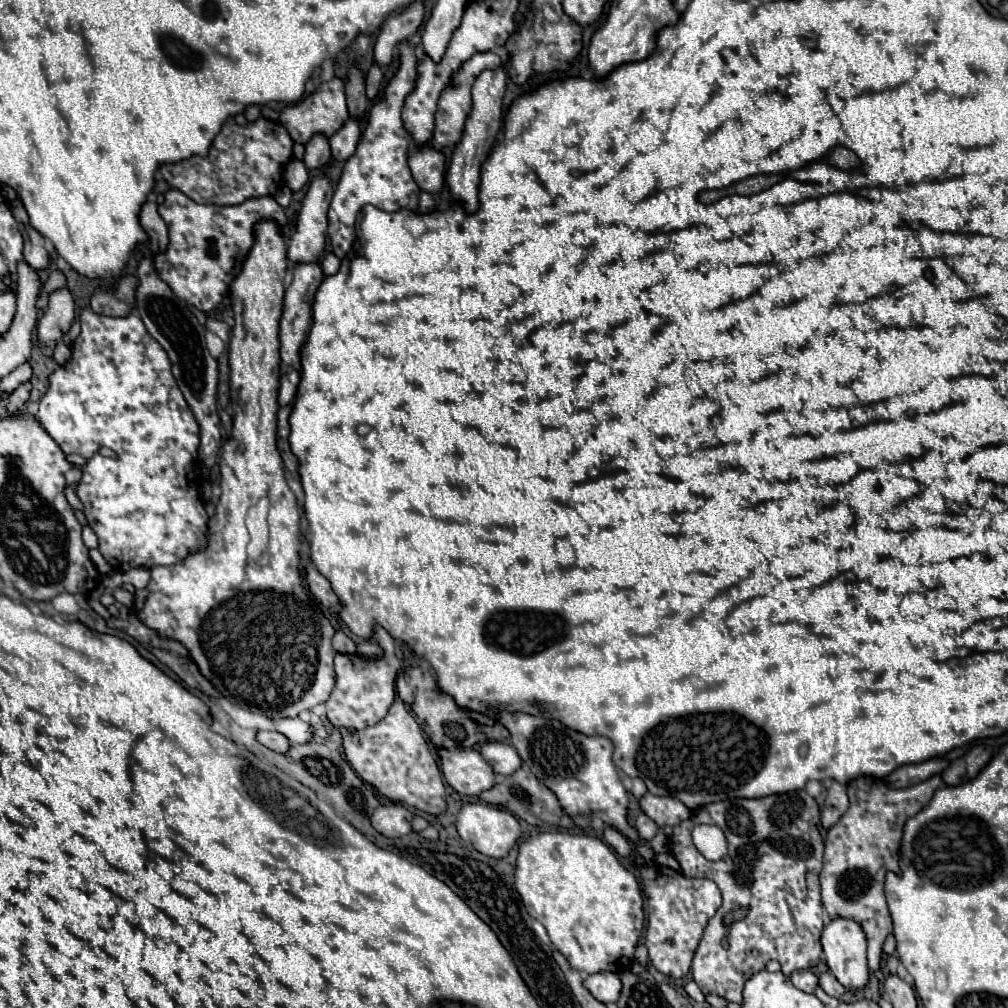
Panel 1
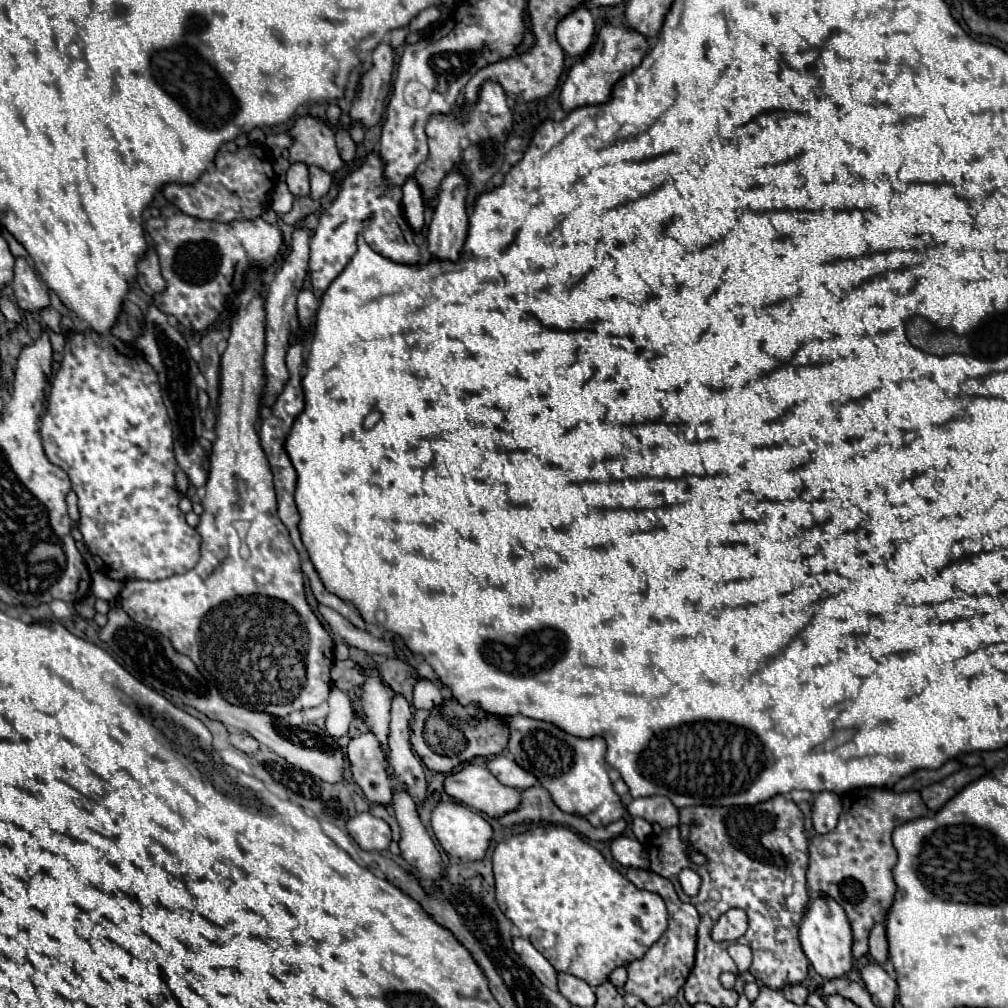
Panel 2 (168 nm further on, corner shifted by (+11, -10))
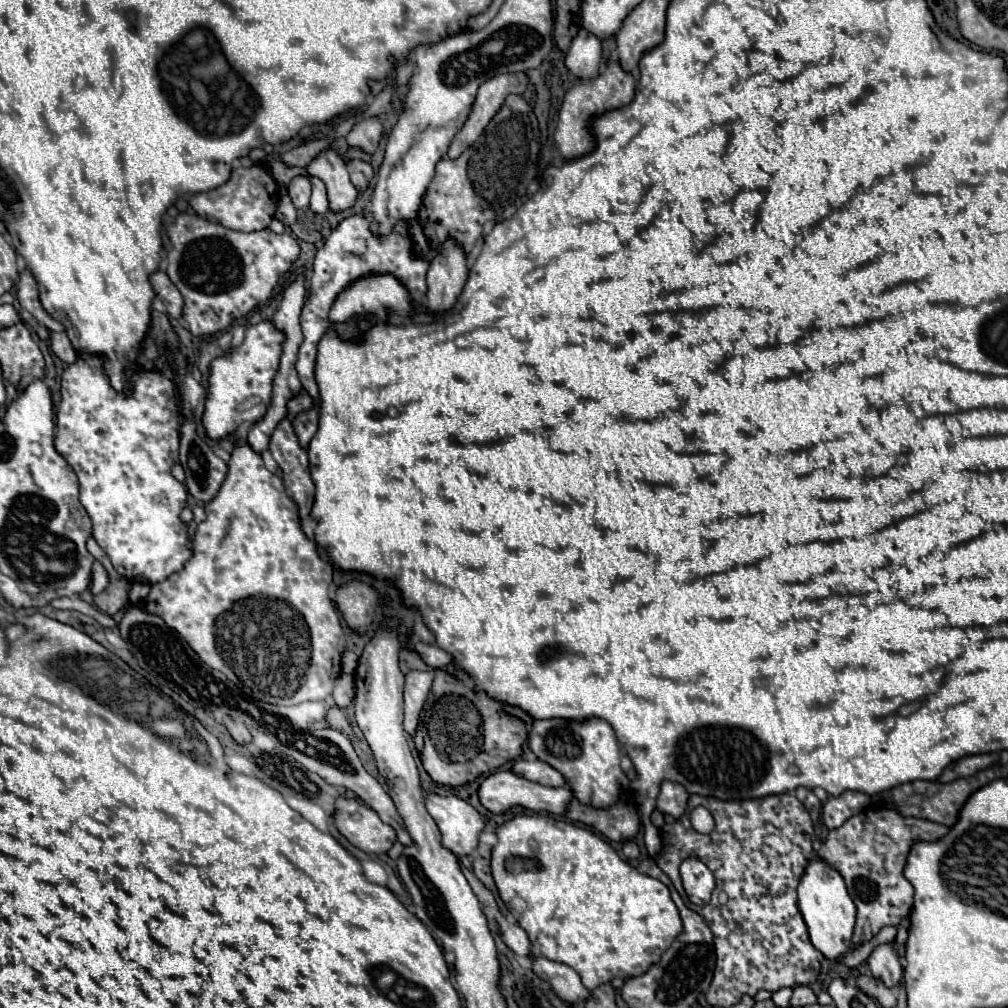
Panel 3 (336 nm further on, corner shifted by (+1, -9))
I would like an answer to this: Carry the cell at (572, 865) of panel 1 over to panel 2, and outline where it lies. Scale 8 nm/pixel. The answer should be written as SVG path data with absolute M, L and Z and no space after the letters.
M538 826L512 836L494 850L496 900L520 934L542 952L556 972L582 978L590 986L606 982L608 976L632 960L640 958L666 930L666 906L658 894L638 890L620 872L606 864L604 856L586 844L578 834L558 826Z

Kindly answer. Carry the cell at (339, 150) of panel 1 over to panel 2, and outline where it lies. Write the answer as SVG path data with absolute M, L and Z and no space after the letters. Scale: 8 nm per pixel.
M310 166L310 196L312 198L320 198L328 192L332 182L332 174L328 174L326 170L320 170L318 166Z

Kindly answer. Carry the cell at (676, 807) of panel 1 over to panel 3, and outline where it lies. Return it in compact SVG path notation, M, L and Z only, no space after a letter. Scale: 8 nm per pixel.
M664 781L660 787L656 809L662 813L668 813L672 817L680 817L686 811L686 805L688 805L686 789L672 781Z

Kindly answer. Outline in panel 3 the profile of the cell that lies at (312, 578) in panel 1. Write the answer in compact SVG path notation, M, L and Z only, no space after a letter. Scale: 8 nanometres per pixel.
M416 643L416 651L424 659L424 663L430 665L430 667L434 667L434 669L446 669L450 663L454 663L454 659L450 657L450 653L446 653L444 649L440 649L436 645Z

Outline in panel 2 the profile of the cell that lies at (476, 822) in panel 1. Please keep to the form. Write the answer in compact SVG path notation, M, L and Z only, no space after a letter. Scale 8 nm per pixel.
M440 802L434 812L432 812L432 830L440 842L440 846L444 848L446 854L450 856L458 856L462 860L482 860L490 848L490 842L494 838L494 830L488 824L488 820L484 816L480 816L478 812L468 810L462 804L456 802Z

